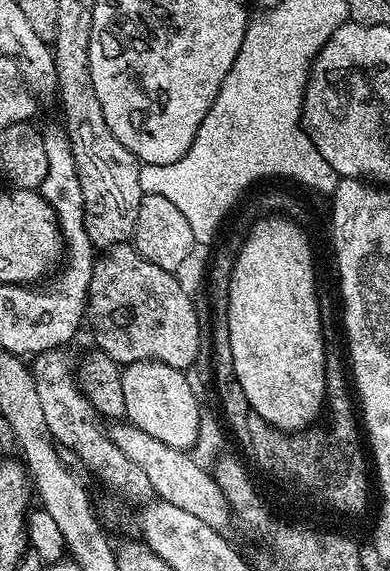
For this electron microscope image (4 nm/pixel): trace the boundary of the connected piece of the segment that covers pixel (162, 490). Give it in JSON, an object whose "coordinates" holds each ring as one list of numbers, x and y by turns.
{"coordinates":[[131,423,113,425,116,425,110,429,113,443,131,462,139,466,143,473,147,474,155,496,159,500,182,508,187,514,202,519,209,527,219,531,227,530,227,525,234,521,234,514,211,472,199,468,187,452,166,447,166,443,162,443,160,439,154,439,154,435,146,435,146,431,142,431,137,425]]}

